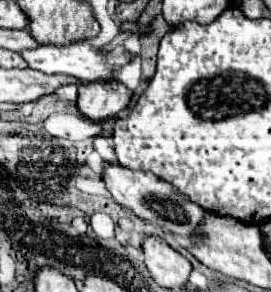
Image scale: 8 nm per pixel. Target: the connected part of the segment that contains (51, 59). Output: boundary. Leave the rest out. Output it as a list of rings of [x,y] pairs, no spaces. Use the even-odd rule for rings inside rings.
[[[78,41],[78,43],[70,43],[66,47],[54,47],[54,45],[42,45],[36,47],[32,51],[22,51],[22,57],[26,59],[30,69],[42,71],[46,75],[54,75],[54,73],[62,73],[62,75],[72,75],[84,83],[88,81],[110,81],[114,77],[114,71],[118,67],[124,67],[126,63],[130,63],[132,53],[124,51],[120,55],[116,53],[104,53],[96,47],[92,47],[88,41]]]

